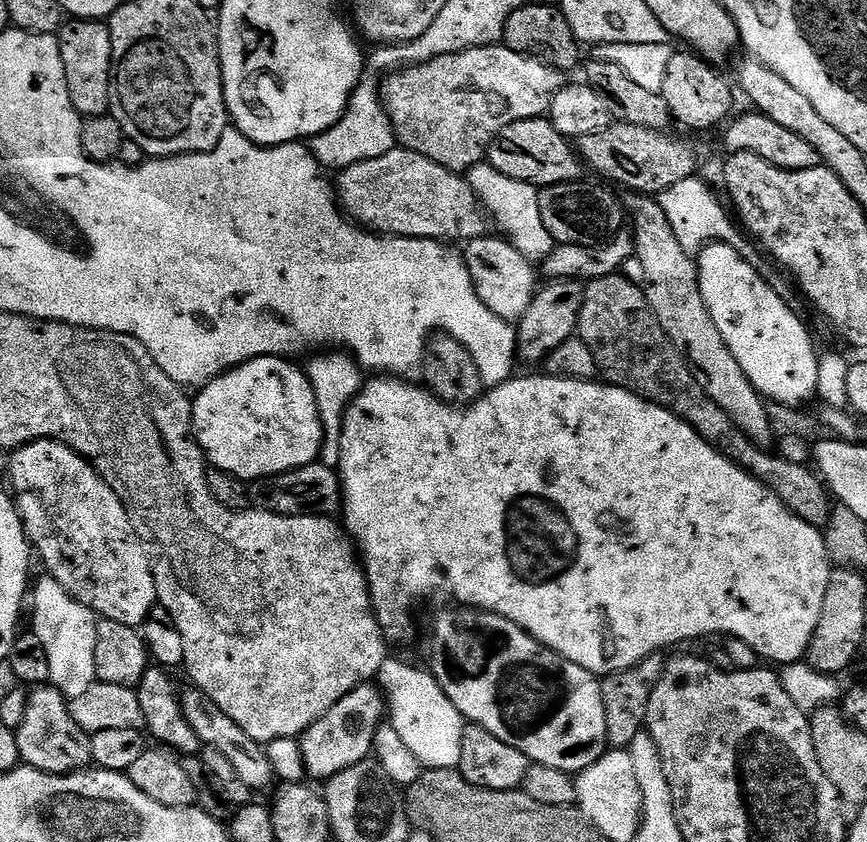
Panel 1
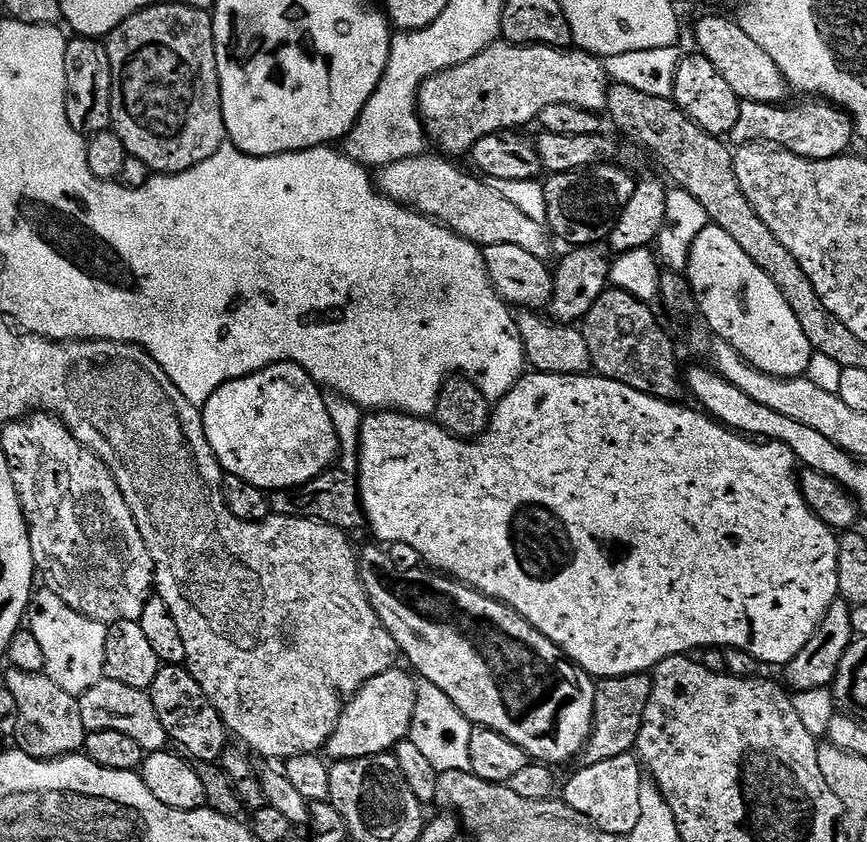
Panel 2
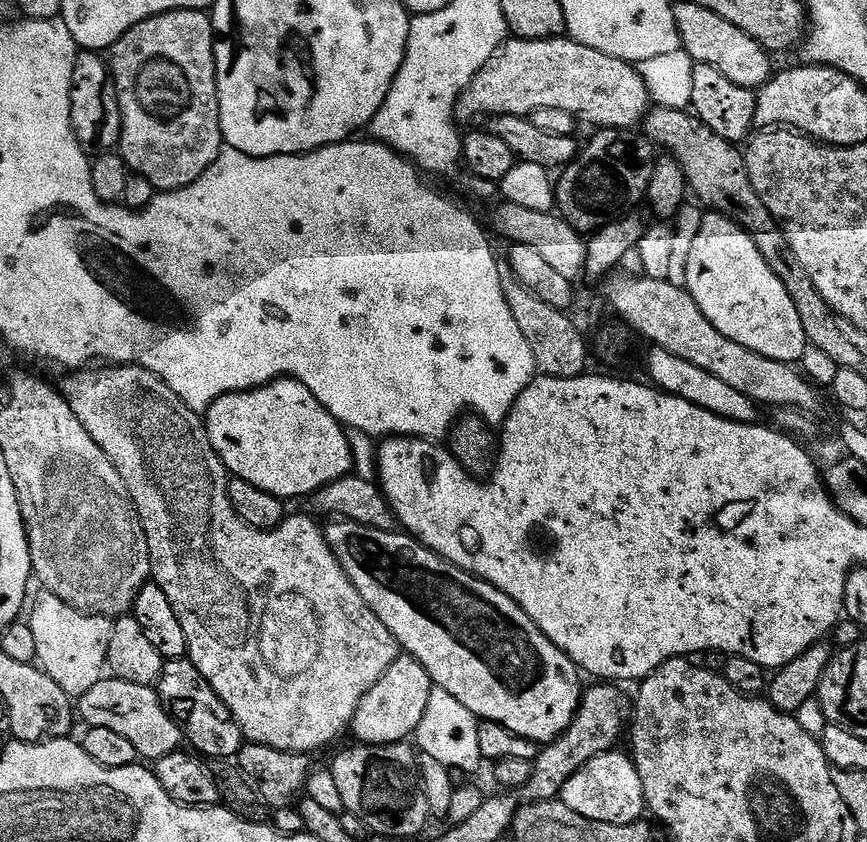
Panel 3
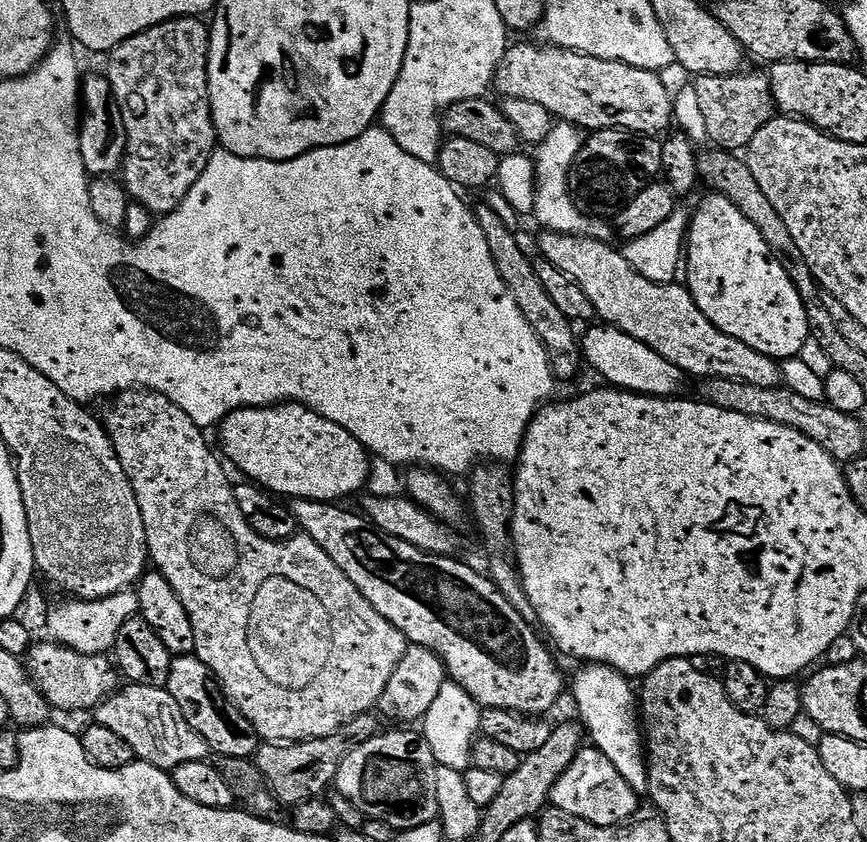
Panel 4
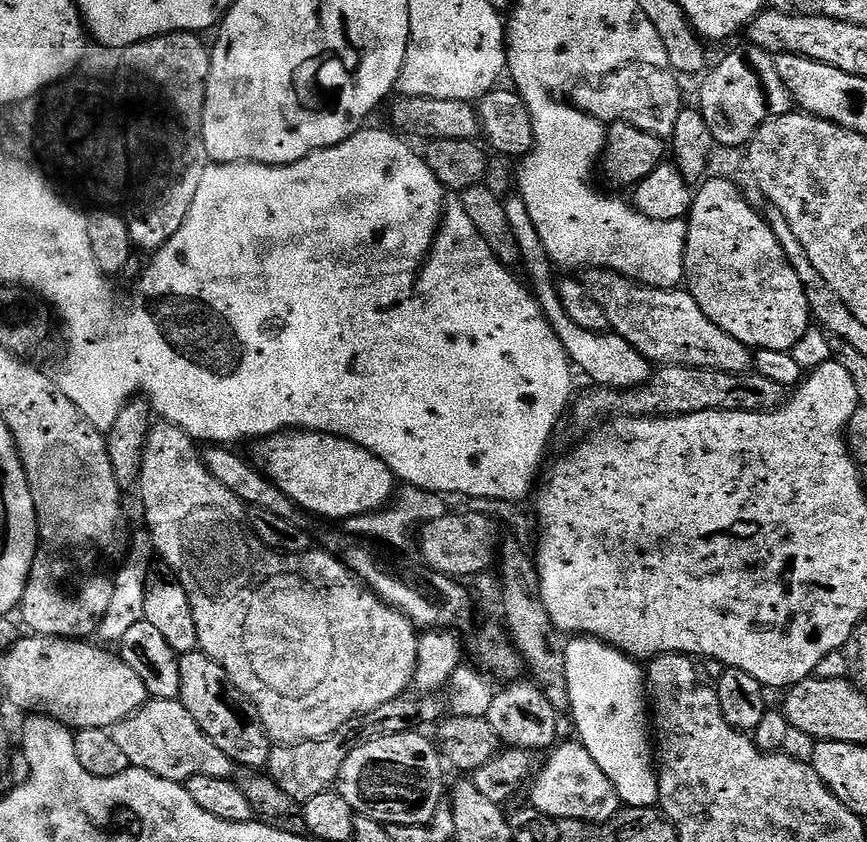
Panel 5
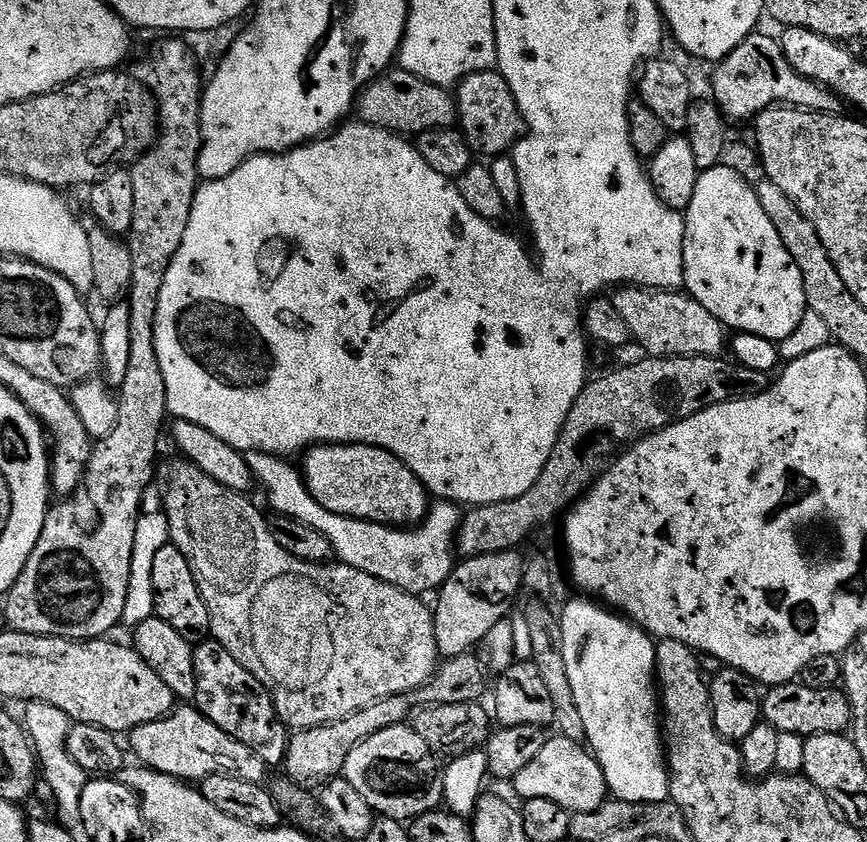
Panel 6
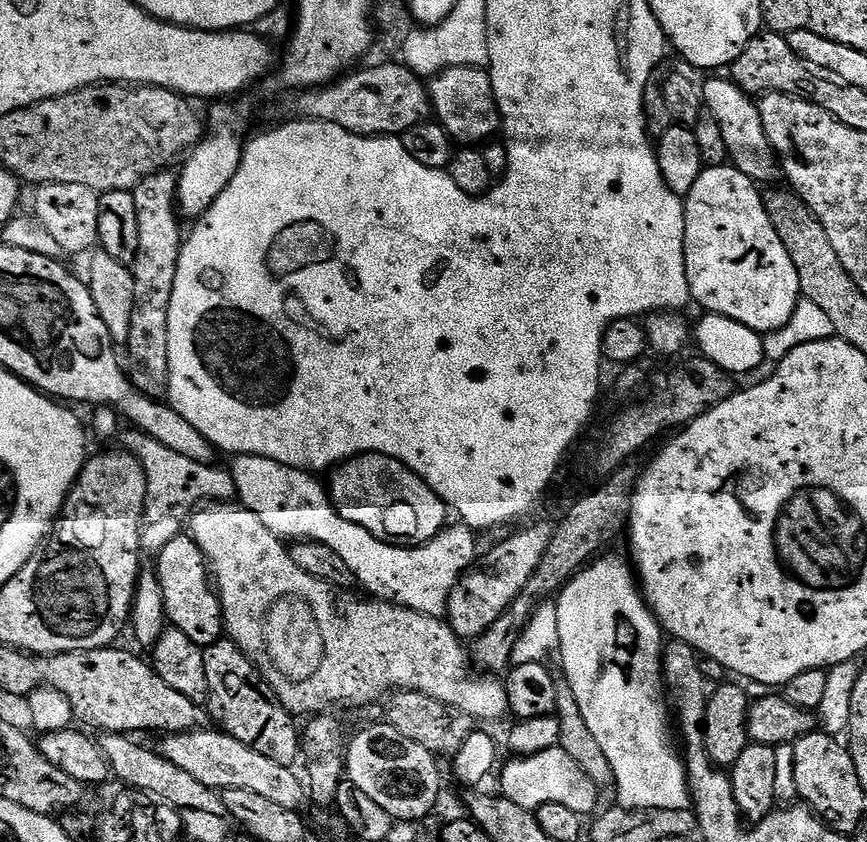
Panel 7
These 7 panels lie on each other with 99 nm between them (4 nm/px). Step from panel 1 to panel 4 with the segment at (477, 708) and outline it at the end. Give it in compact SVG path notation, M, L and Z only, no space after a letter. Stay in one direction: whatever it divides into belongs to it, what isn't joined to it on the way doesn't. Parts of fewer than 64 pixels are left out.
M292 500L290 507L299 531L303 535L309 536L314 542L318 542L318 546L322 546L322 550L326 550L326 554L338 566L338 570L342 570L342 574L346 574L346 578L350 578L350 582L354 582L354 586L364 595L366 602L370 602L370 606L374 606L374 610L378 610L378 614L382 614L382 618L390 621L404 636L405 640L408 641L409 645L418 648L428 648L432 652L436 652L440 656L440 661L444 664L451 683L456 684L459 688L464 688L466 694L470 694L481 709L514 712L521 716L536 718L539 717L539 712L550 711L559 702L560 695L563 692L565 695L566 680L564 684L564 676L560 673L559 666L556 665L555 658L557 659L557 657L553 655L549 645L543 639L540 641L536 637L537 629L533 627L530 621L522 618L522 614L518 614L518 610L514 610L514 606L510 606L510 602L506 602L506 598L500 593L498 586L494 586L494 582L487 575L481 574L479 576L474 569L467 568L464 564L459 564L456 558L452 556L431 556L414 546L410 546L410 542L402 542L402 538L394 538L390 534L379 532L377 528L372 527L371 523L363 515L357 514L355 516L354 513L347 512L344 506L341 506L339 503L322 500Z

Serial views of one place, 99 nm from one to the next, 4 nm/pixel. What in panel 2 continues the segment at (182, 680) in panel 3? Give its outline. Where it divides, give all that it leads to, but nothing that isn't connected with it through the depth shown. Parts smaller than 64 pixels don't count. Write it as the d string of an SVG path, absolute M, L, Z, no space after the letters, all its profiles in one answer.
M165 664L160 667L150 695L154 710L158 710L158 718L162 718L162 726L173 745L181 744L176 746L183 749L193 761L206 764L219 761L221 754L229 747L230 733L219 710L208 701L202 686L184 664Z

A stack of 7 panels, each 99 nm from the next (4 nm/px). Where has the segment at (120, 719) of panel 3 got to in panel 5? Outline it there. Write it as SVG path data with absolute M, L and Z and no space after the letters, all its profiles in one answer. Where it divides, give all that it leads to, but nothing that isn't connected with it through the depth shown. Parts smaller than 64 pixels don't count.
M149 699L132 716L127 716L111 728L114 743L126 754L129 765L141 768L164 780L187 782L192 776L229 779L234 765L230 757L222 754L210 738L194 722L186 706L179 700Z

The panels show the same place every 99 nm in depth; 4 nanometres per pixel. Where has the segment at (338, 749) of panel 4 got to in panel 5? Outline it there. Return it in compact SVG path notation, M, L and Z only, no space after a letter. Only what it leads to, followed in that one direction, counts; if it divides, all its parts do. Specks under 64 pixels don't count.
M405 694L390 702L382 702L378 710L355 716L350 724L342 726L326 738L273 747L268 759L267 775L271 776L275 784L282 786L282 790L286 790L286 794L290 794L294 801L303 802L314 798L329 791L339 781L346 758L358 746L366 746L366 742L390 738L394 734L424 730L427 724L439 725L445 719L444 711L447 713L450 708L449 701L442 697L440 694Z

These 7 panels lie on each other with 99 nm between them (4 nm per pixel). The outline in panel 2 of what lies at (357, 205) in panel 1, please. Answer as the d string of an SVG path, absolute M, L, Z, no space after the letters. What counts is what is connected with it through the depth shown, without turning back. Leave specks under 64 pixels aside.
M401 155L385 163L381 167L384 169L381 170L380 176L378 172L380 191L389 196L395 204L412 208L424 216L431 216L437 224L443 224L457 236L466 238L481 249L490 246L522 246L522 250L530 250L534 258L543 261L549 259L553 241L545 225L533 222L526 214L522 214L522 210L518 210L514 202L498 194L498 190L494 190L487 179L476 174L467 176L456 165L459 163L443 155L435 155L404 157Z

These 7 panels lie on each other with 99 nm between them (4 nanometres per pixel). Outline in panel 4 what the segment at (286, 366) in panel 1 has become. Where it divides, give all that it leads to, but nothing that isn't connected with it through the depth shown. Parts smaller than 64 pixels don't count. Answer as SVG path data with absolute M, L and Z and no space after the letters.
M285 402L270 408L239 408L231 412L218 425L223 455L227 463L245 472L251 483L275 494L292 500L322 500L344 502L347 496L355 494L368 483L370 453L355 438L340 426L312 412L305 404Z

